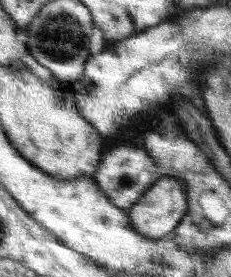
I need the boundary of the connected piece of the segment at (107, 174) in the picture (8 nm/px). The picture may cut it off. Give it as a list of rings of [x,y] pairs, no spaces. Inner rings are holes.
[[[122,146],[103,153],[94,179],[110,202],[118,208],[128,210],[161,176],[163,176],[161,168],[148,153],[134,146]]]

